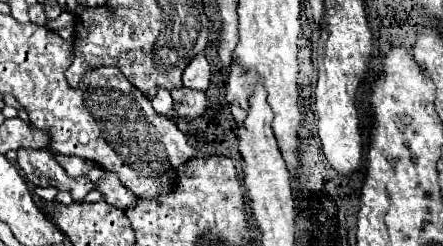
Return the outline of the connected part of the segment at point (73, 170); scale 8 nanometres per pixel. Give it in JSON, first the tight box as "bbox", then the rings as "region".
{"bbox":[53,153,103,181],"region":[[[53,153],[53,155],[57,157],[57,161],[67,171],[69,177],[89,175],[91,181],[99,181],[101,175],[103,175],[103,171],[101,171],[101,167],[97,163],[91,163],[87,159],[79,159],[79,157],[63,157],[63,155],[57,155],[57,153]]]}

